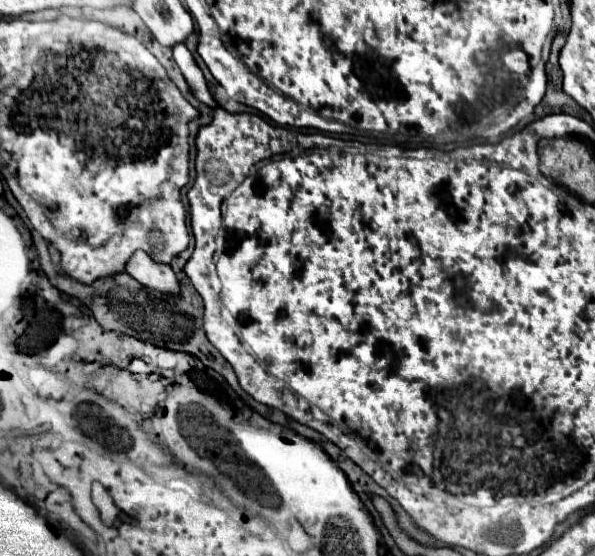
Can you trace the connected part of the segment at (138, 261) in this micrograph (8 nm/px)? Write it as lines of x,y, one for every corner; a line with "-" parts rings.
145,251
133,253
129,261
125,263
125,269
129,275
133,275
141,285
149,289
157,289
161,293
171,293
173,297
179,295
177,289
177,277
171,269
171,265
157,265

